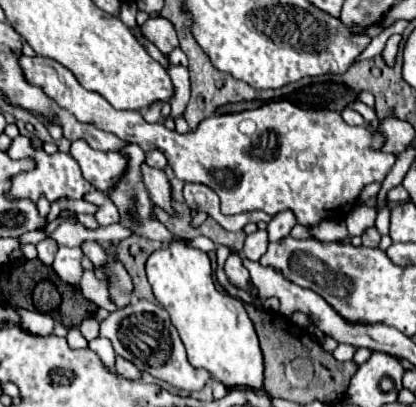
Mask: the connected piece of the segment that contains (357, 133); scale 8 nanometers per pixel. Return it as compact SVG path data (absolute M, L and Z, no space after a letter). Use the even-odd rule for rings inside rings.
M35 55L35 57L21 57L19 59L21 69L27 77L29 83L39 85L49 97L53 97L59 107L71 111L77 121L95 125L97 129L115 133L119 139L129 141L129 143L139 143L143 151L157 149L167 157L167 163L175 171L177 179L193 183L199 181L207 187L211 187L219 199L221 199L221 213L233 215L241 211L251 211L251 209L261 209L269 215L277 215L279 211L291 209L297 217L297 221L305 227L315 225L323 219L343 219L351 209L355 199L359 197L359 191L373 183L373 181L383 181L387 173L391 171L395 157L391 153L381 153L379 147L383 143L383 137L377 133L369 133L363 125L361 127L351 127L347 125L337 111L313 111L313 109L299 109L291 105L289 101L271 101L265 103L257 109L241 111L241 113L231 113L231 115L213 115L203 119L195 131L189 133L177 133L167 129L161 123L147 123L139 111L119 111L113 105L109 105L99 93L87 91L71 71L67 71L63 65ZM241 121L253 121L257 123L257 129L253 135L245 135L239 131Z

